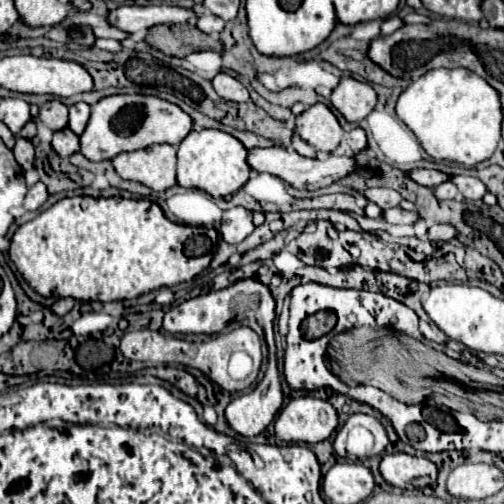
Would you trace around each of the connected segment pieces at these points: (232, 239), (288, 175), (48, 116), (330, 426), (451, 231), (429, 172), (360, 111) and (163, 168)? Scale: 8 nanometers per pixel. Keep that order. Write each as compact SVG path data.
M233 207L223 213L219 233L227 243L241 243L253 229L255 225L251 221L251 213L243 207Z
M279 145L277 147L267 147L267 149L259 149L259 147L251 149L249 157L247 157L247 163L257 173L271 173L275 177L281 177L283 181L287 181L295 189L307 189L307 191L329 187L329 185L337 183L339 179L343 179L343 177L347 177L347 175L357 171L357 163L349 155L335 155L335 153L331 153L325 159L319 159L319 157L309 159L309 157L301 157L295 151L287 151L285 147L279 147Z
M49 101L45 105L41 105L41 113L39 119L51 129L51 131L61 131L67 127L67 107L61 101Z
M295 397L275 419L275 435L285 443L319 443L337 427L337 411L319 397Z
M437 223L435 227L429 229L429 239L431 241L447 241L447 239L455 239L459 233L453 225L447 225L447 223Z
M413 169L413 171L409 171L409 179L413 179L419 185L425 185L425 187L435 187L435 183L447 181L449 175L435 171L435 169Z
M341 77L339 85L331 93L333 107L351 123L365 119L377 103L377 95L373 87L365 81L357 81L353 77Z
M151 145L111 159L115 171L127 179L147 185L153 191L165 191L177 185L177 149L173 145Z

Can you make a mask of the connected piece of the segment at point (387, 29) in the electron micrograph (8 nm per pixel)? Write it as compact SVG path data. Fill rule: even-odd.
M392 15L381 20L381 34L388 35L405 26L404 21L398 15Z

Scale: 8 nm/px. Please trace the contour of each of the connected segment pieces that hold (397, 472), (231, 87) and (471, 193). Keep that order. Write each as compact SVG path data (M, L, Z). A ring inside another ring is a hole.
M407 453L385 455L379 463L379 471L389 485L401 489L415 489L417 479L421 479L421 485L431 485L437 479L437 467L429 459Z
M219 73L215 79L213 79L213 87L217 91L219 97L227 99L227 101L233 101L233 103L245 103L249 101L249 91L231 75L227 73Z
M453 175L451 181L457 185L459 193L461 193L465 199L473 199L473 201L477 201L477 199L481 199L481 197L487 193L487 189L483 187L483 183L481 183L479 179L475 179L475 177Z

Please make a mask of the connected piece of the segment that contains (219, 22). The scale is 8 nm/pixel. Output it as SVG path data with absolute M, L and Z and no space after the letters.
M205 13L205 15L201 15L201 17L199 17L197 27L199 27L203 33L207 33L207 35L219 35L219 33L223 31L225 23L223 23L223 19L219 19L217 15Z

